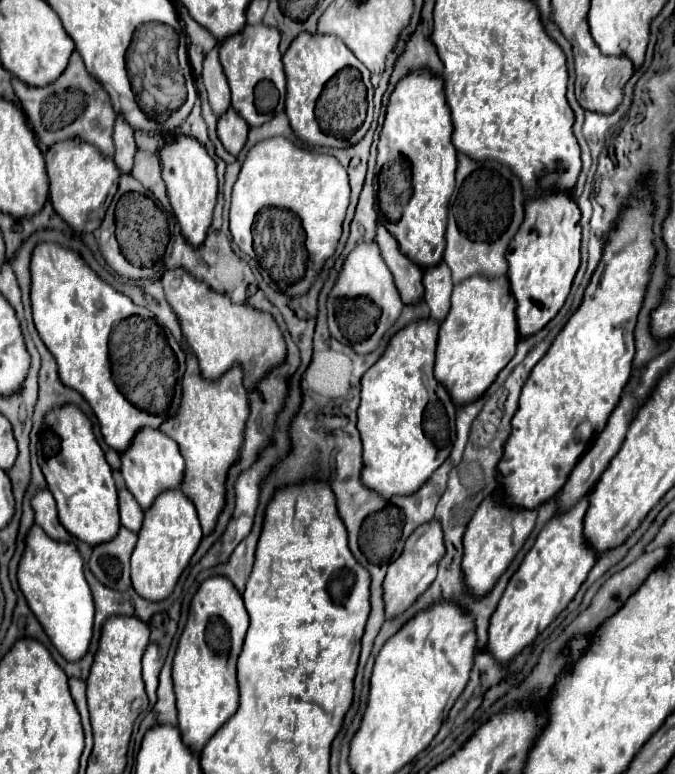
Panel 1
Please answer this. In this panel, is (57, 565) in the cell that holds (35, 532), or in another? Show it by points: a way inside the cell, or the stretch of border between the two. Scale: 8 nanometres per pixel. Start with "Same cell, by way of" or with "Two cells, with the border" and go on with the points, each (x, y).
Same cell, by way of (56, 557)

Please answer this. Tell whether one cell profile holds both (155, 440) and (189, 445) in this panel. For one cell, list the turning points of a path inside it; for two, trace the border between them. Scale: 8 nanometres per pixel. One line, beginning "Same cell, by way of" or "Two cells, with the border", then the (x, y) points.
Two cells, with the border (160, 428), (166, 435), (169, 435), (178, 443), (180, 453), (184, 458), (185, 467), (180, 483), (181, 489)

